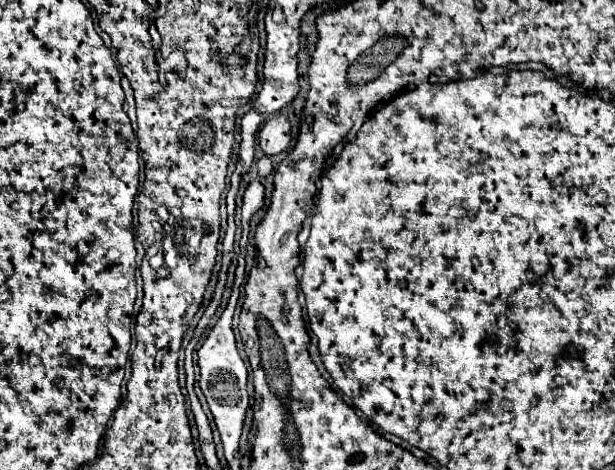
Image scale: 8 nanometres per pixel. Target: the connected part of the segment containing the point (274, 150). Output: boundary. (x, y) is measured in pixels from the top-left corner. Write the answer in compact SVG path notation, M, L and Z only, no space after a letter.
M275 114L271 116L261 132L259 132L259 146L267 155L272 156L285 152L291 142L291 124L285 114Z

